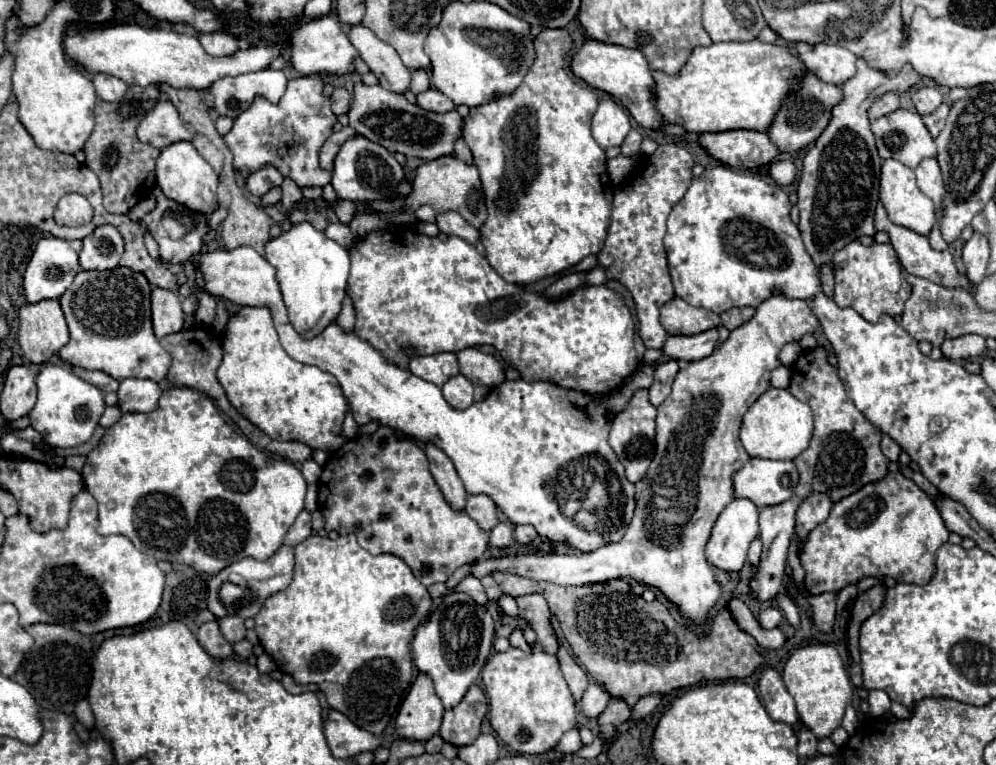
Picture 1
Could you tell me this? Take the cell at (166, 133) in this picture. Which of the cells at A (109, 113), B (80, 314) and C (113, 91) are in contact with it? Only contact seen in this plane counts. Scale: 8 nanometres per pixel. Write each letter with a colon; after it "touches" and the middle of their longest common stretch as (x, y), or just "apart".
A: touches (139, 124)
B: apart
C: apart

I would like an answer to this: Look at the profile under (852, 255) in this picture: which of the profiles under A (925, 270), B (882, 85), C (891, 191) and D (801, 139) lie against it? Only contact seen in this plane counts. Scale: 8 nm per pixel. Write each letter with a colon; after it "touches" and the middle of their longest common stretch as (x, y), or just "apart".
A: touches (896, 254)
B: touches (842, 249)
C: apart
D: apart

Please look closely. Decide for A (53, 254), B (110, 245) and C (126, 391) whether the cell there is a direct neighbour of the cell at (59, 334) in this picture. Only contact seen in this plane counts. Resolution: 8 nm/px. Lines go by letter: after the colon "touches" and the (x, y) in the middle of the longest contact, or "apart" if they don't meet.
A: touches (42, 299)
B: apart
C: apart

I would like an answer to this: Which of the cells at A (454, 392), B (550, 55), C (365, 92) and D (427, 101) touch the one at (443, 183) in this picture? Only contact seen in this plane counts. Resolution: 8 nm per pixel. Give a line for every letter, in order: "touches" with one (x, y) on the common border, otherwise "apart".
A: apart
B: touches (483, 194)
C: touches (439, 157)
D: apart

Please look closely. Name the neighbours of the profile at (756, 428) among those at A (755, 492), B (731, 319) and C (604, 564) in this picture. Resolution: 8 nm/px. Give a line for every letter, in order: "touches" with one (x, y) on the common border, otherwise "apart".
A: touches (772, 459)
B: apart
C: touches (741, 422)

